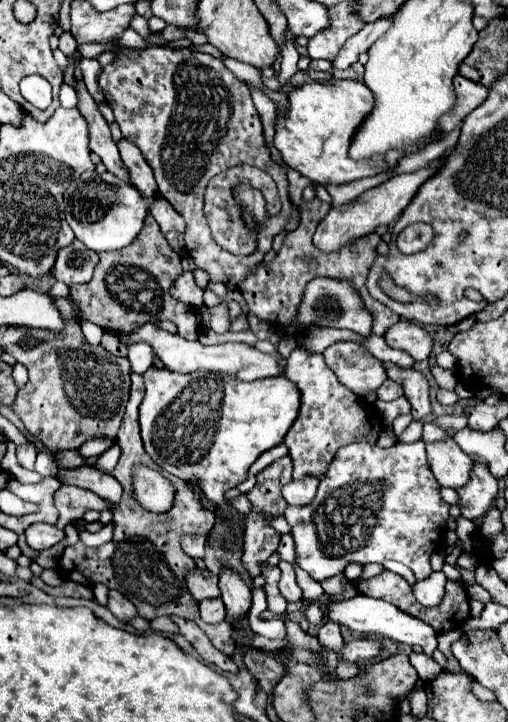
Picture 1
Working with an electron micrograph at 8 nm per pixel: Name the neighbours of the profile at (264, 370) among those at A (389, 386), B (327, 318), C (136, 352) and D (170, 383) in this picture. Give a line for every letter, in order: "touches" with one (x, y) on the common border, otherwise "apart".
A: apart
B: apart
C: touches (142, 342)
D: touches (224, 374)

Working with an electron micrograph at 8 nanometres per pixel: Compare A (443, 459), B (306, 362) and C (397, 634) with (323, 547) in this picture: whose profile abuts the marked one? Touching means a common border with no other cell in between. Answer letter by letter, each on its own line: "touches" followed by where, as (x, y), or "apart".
A: touches (429, 466)
B: touches (342, 447)
C: apart

